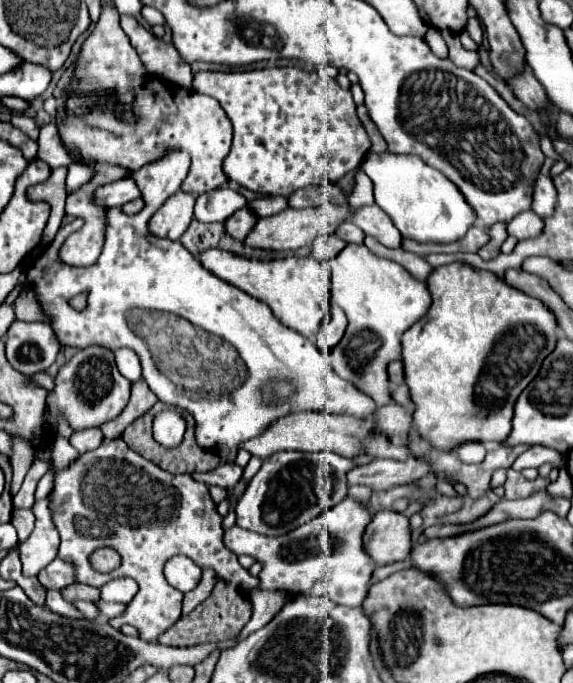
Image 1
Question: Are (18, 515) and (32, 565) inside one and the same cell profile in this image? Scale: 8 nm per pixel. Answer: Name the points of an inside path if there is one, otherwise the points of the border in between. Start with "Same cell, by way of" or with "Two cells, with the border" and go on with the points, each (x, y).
Two cells, with the border (18, 543), (23, 543), (25, 540), (27, 540), (27, 538), (33, 533), (33, 530), (35, 529), (36, 518), (33, 514), (32, 509)

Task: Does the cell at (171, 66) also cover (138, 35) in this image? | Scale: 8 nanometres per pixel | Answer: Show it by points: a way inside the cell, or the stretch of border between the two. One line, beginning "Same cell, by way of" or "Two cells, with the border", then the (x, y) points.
Same cell, by way of (152, 52)

